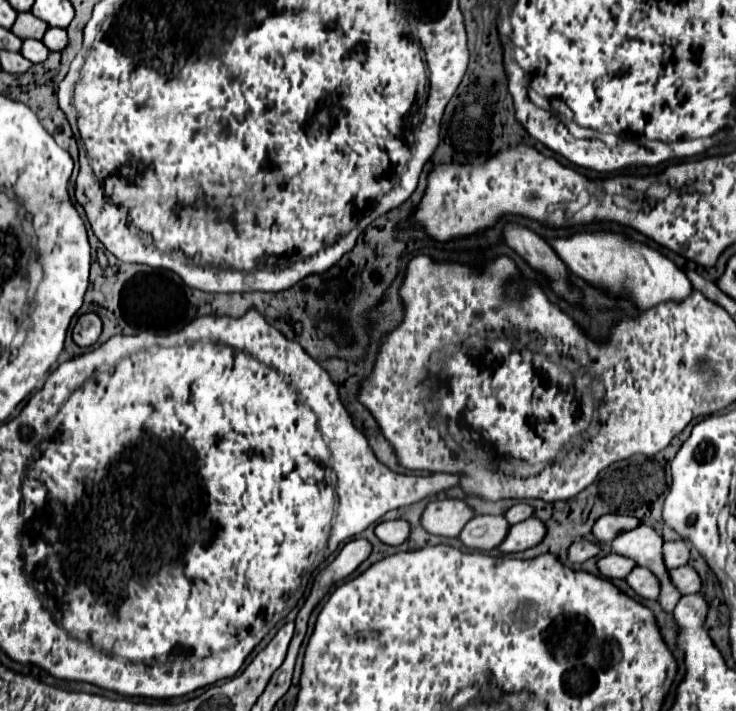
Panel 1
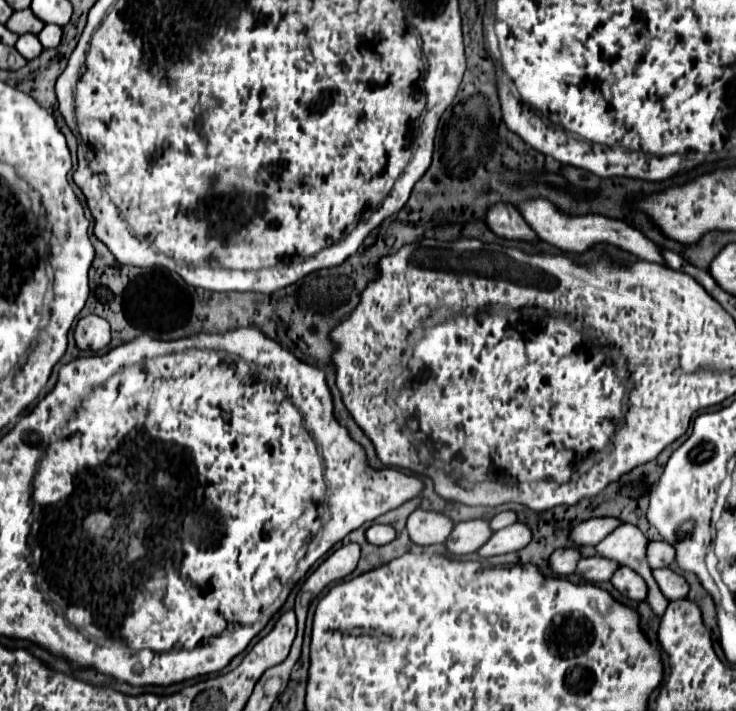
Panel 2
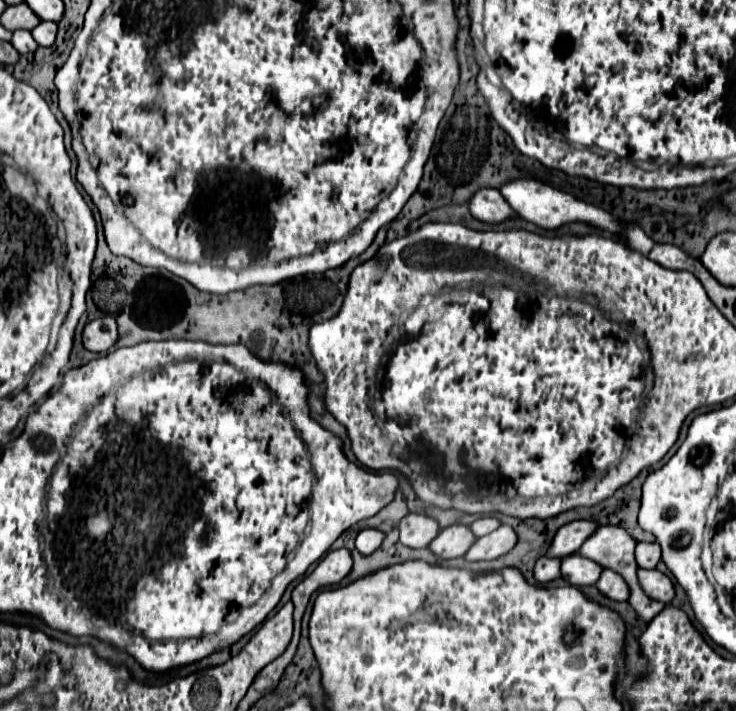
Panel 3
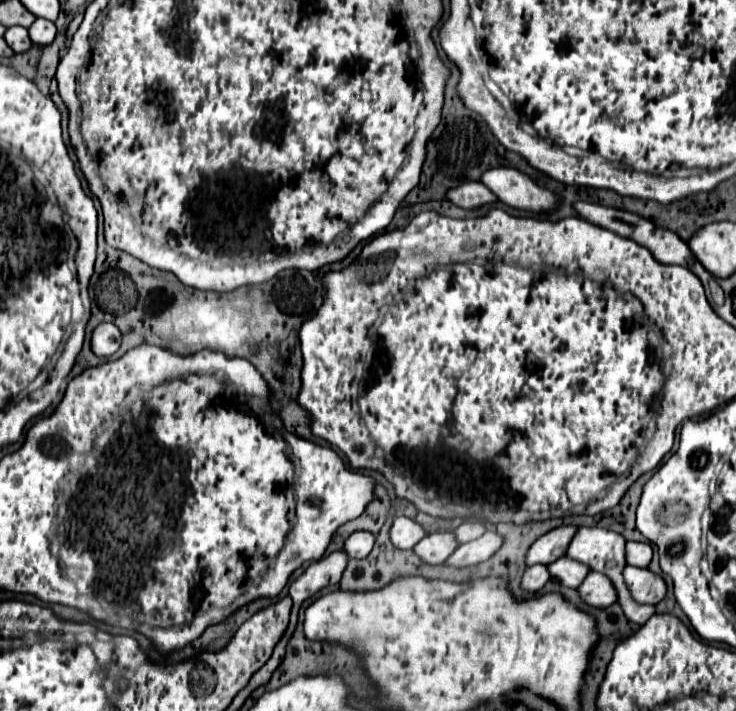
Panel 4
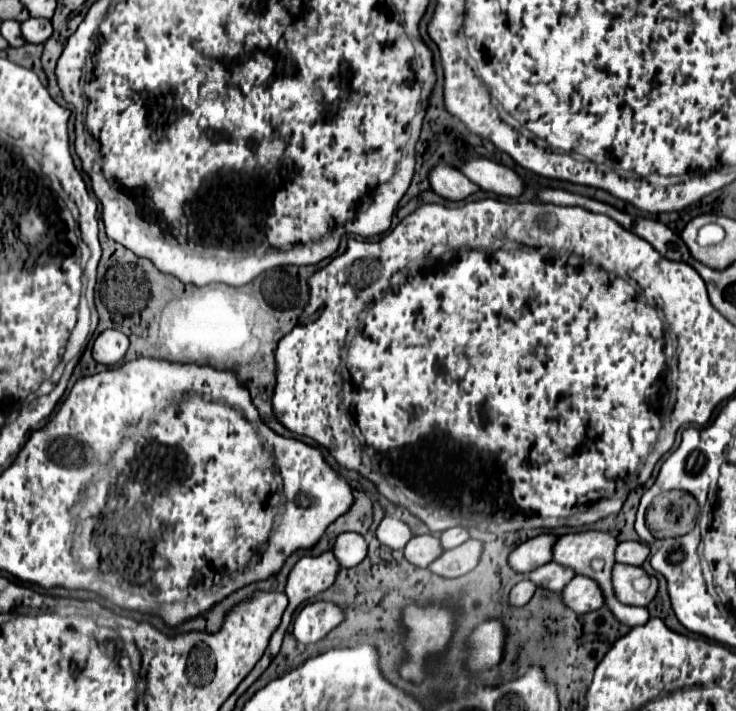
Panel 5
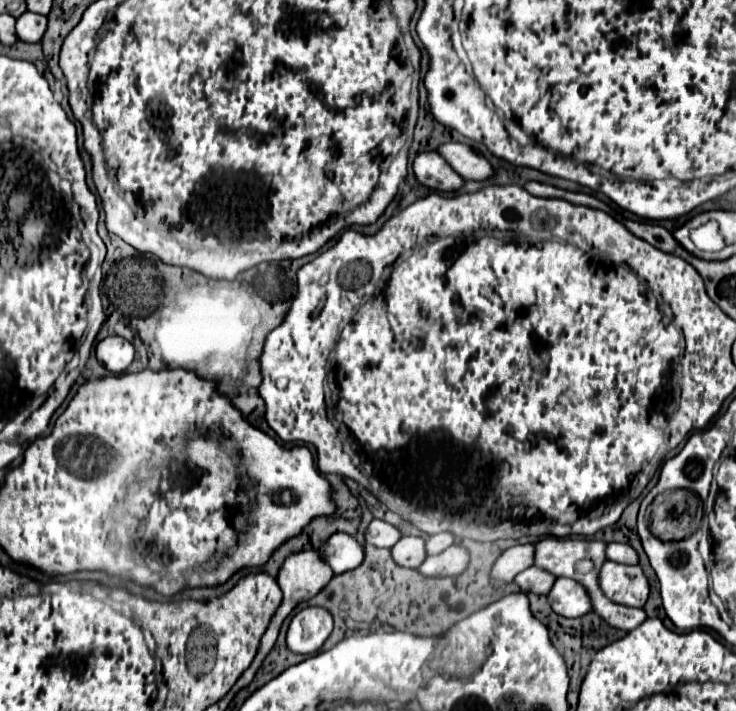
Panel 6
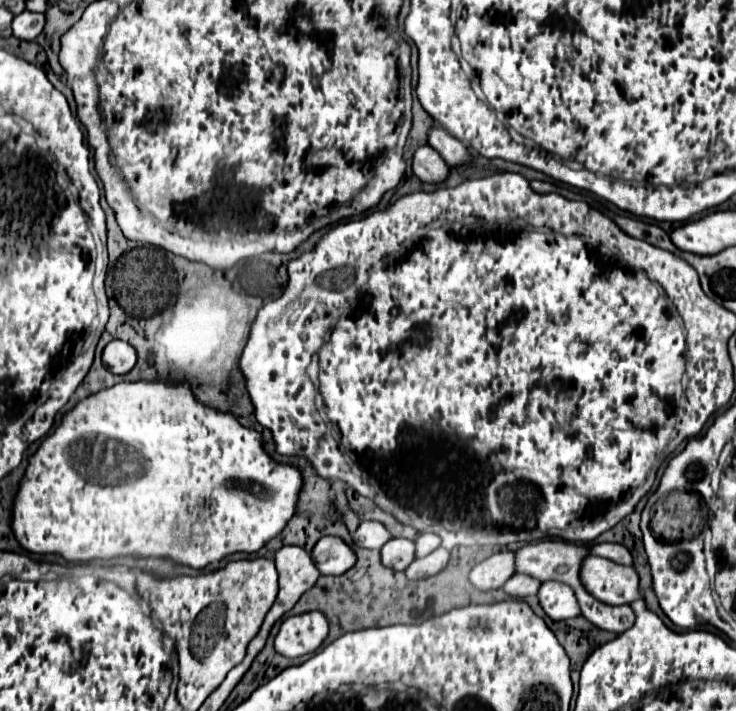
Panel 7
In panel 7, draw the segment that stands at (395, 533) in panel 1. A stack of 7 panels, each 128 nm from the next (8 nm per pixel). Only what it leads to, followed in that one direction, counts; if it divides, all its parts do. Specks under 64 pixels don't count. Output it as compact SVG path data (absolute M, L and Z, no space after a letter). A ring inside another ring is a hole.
M324 536L312 550L312 560L320 574L340 576L350 570L356 562L356 554L336 536Z

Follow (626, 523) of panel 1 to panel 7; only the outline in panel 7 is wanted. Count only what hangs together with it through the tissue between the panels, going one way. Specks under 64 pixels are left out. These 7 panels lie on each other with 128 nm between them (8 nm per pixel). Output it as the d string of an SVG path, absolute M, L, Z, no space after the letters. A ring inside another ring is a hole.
M498 552L478 562L470 570L468 580L476 590L486 592L500 588L512 574L514 574L514 552Z

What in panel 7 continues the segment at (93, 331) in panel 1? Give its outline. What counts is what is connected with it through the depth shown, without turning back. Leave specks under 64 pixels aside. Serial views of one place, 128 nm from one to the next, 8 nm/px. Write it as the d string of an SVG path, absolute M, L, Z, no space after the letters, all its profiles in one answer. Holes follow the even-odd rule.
M112 340L102 352L104 366L114 374L126 374L136 364L136 350L122 340Z

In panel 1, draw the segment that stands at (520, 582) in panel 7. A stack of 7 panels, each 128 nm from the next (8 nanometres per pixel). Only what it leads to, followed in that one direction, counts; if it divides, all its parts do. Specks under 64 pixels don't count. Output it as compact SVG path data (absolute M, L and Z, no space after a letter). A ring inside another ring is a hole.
M608 554L598 560L598 572L608 580L624 578L634 566L636 566L634 560L630 560L626 556L618 556L618 554Z

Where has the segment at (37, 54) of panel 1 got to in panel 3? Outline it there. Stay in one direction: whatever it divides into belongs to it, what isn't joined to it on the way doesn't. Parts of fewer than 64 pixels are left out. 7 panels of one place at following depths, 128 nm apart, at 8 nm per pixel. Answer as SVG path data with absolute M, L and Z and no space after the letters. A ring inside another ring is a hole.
M14 30L12 32L12 46L20 52L20 54L26 54L26 52L34 52L38 48L36 40L32 38L32 34L28 30Z

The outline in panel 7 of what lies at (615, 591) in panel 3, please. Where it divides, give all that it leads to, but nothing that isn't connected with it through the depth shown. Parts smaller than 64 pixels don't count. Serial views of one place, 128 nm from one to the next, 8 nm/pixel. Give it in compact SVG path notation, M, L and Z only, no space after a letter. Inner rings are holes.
M544 582L538 590L538 602L552 620L568 620L580 616L580 606L572 588L560 582Z

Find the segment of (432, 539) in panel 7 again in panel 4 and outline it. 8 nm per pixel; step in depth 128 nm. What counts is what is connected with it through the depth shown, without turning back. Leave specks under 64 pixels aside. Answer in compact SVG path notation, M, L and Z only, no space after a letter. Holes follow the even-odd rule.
M464 522L454 530L454 536L456 536L458 544L464 544L464 542L470 542L470 540L482 536L484 532L486 532L484 524L480 524L480 522Z

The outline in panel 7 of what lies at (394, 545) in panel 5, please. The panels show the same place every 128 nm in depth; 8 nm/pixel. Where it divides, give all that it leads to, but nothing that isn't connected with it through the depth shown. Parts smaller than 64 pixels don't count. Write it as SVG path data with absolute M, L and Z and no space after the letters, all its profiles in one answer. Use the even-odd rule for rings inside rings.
M360 522L358 530L352 534L356 546L378 550L390 540L390 532L380 522Z

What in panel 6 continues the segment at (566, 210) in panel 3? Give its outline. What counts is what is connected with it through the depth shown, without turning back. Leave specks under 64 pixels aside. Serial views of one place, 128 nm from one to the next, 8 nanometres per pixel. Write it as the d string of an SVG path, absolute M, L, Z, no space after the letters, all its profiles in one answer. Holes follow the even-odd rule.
M444 142L440 144L438 154L458 172L464 180L486 180L492 176L490 162L468 144L462 142Z

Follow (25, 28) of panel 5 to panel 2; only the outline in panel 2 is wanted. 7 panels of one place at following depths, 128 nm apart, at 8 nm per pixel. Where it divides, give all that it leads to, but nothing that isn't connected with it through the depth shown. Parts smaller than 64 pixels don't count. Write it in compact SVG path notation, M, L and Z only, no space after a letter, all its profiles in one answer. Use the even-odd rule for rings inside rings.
M46 24L38 34L38 40L42 42L44 48L56 48L60 44L60 38L62 38L62 28L56 24Z

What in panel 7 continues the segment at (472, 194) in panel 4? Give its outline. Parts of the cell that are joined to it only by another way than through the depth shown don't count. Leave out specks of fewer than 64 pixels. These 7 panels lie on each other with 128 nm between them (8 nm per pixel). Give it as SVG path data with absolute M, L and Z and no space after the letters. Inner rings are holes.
M424 144L414 152L414 162L412 162L412 170L414 174L422 180L422 182L442 182L448 176L448 164L442 160L442 156L438 156L432 146Z

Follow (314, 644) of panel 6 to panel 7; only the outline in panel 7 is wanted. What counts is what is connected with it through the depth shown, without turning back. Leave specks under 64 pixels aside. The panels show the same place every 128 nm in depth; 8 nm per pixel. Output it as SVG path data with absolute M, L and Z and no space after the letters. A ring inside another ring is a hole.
M322 612L290 616L282 622L274 638L274 650L286 658L300 658L304 654L312 654L326 636L328 622Z

